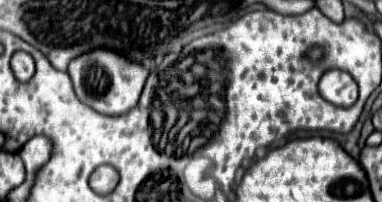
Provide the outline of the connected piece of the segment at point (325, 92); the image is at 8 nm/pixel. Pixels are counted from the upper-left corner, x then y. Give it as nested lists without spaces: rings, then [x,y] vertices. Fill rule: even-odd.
[[[327,70],[319,82],[319,94],[335,106],[353,106],[357,100],[357,82],[349,72]]]

